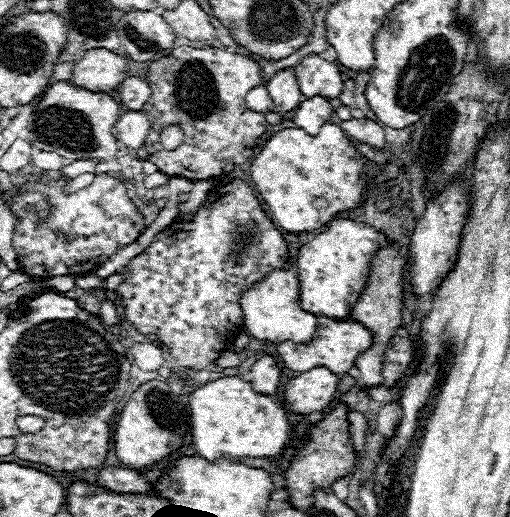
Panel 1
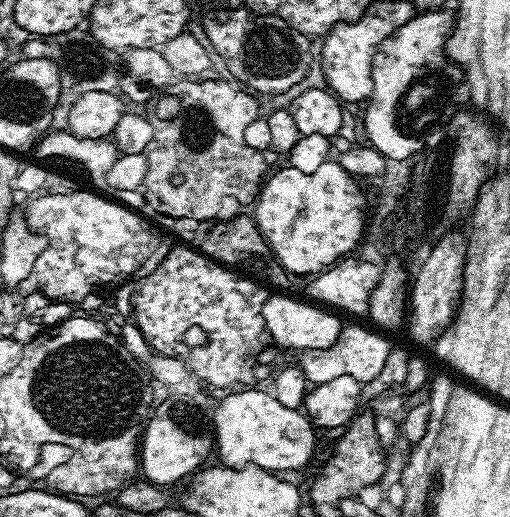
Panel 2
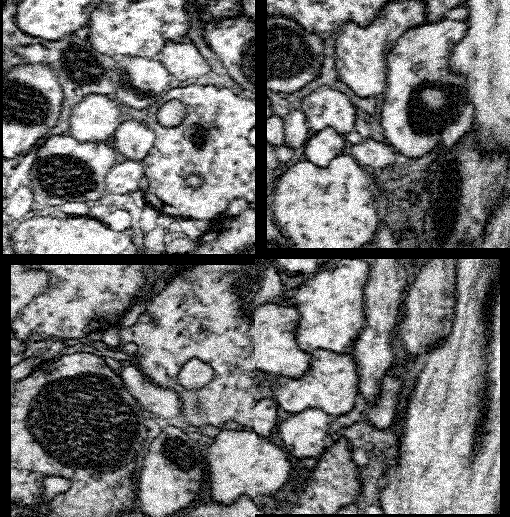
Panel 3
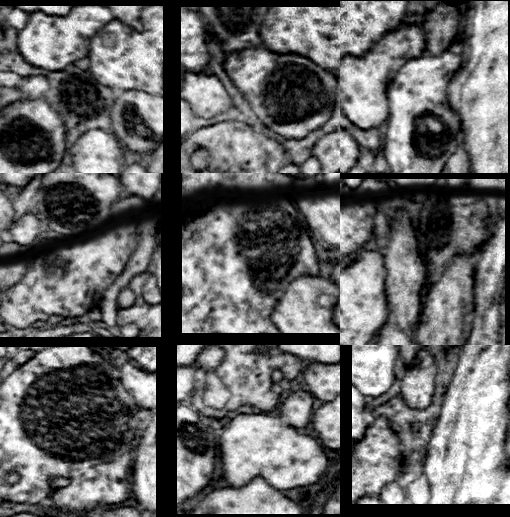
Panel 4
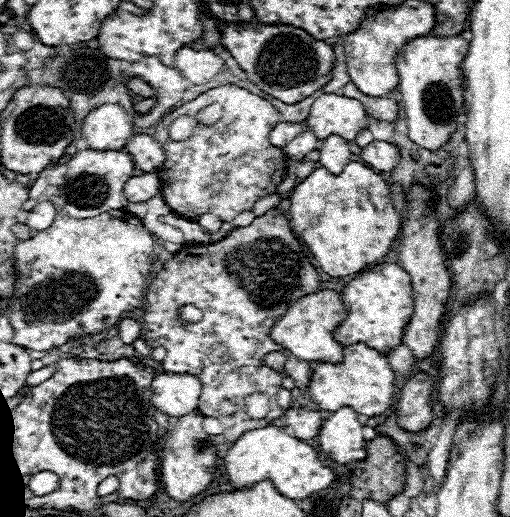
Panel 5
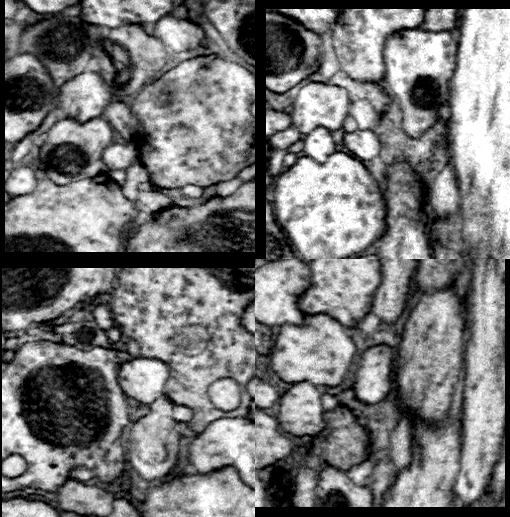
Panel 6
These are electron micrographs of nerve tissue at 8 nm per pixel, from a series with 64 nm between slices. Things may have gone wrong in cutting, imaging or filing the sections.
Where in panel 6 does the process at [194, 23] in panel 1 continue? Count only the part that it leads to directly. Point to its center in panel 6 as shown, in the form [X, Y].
[180, 36]

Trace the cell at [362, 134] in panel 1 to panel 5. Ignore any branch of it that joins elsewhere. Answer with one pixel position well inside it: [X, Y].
[384, 156]

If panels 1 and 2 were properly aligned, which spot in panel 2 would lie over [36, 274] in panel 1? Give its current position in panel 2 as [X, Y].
[58, 297]

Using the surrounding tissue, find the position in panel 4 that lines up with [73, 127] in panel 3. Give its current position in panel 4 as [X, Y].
[80, 166]

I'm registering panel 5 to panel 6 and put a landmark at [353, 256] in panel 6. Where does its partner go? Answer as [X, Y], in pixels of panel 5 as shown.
[370, 266]

